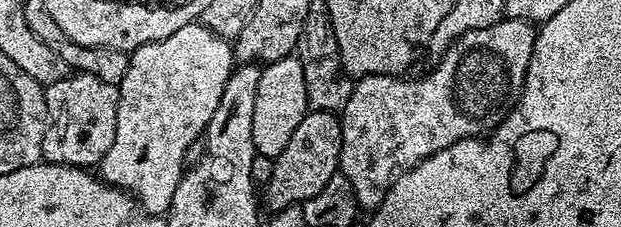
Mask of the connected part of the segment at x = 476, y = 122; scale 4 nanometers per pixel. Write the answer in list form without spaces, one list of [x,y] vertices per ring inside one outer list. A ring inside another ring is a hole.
[[[507,17],[500,22],[490,25],[486,29],[474,29],[462,37],[455,39],[446,49],[446,53],[435,60],[436,68],[429,75],[424,75],[421,79],[404,79],[408,77],[397,77],[395,75],[361,75],[353,82],[352,92],[349,100],[342,111],[339,112],[341,123],[341,155],[339,164],[339,174],[350,181],[354,189],[354,197],[361,208],[375,209],[384,200],[384,195],[388,192],[397,175],[403,171],[410,171],[426,157],[446,149],[463,139],[475,139],[491,132],[496,124],[500,122],[502,116],[513,106],[514,100],[519,96],[520,90],[524,88],[524,78],[526,69],[530,65],[530,53],[534,53],[534,41],[536,40],[537,28],[533,24],[527,23],[525,19],[509,19]]]

